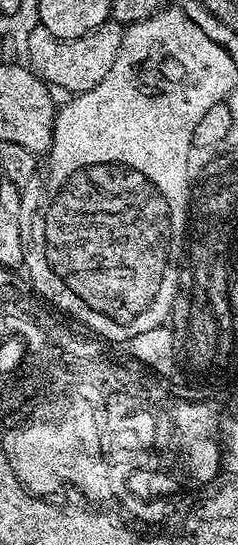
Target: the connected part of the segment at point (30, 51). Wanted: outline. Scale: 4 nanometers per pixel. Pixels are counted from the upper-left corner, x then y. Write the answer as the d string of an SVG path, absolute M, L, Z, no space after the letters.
M112 20L78 38L51 36L51 32L47 32L47 28L39 24L31 32L31 36L27 36L23 54L24 57L29 57L28 69L42 82L53 88L58 86L61 90L70 90L68 93L76 96L94 90L103 80L103 76L111 72L111 64L115 64L115 56L119 56L124 35L121 23Z

